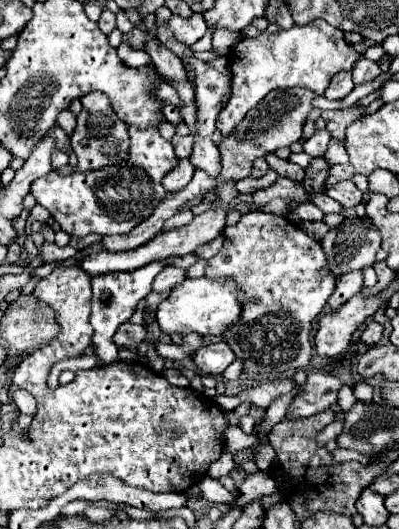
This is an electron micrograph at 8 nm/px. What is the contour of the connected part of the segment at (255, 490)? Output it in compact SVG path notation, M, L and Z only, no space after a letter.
M256 473L256 475L246 475L244 483L240 485L240 499L238 503L246 505L258 497L264 497L264 495L282 495L282 491L278 489L278 481L272 479L272 477L264 477L264 473Z

